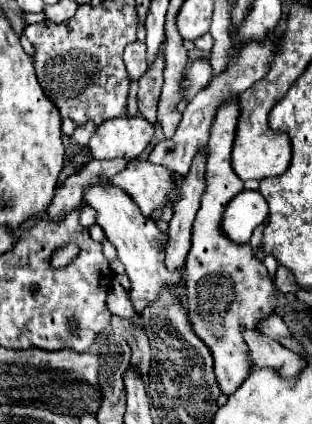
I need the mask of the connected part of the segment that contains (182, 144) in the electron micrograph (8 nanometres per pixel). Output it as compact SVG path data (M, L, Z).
M270 33L268 39L264 41L264 45L262 45L262 43L256 43L256 45L250 43L250 45L244 47L244 49L238 49L238 47L236 47L236 49L234 49L234 55L230 57L228 69L226 69L220 77L214 77L214 79L210 81L210 85L208 85L204 91L200 91L200 93L190 101L190 105L188 105L186 111L182 113L182 121L180 121L174 137L160 141L160 143L152 149L148 161L166 165L168 169L172 169L174 173L178 173L178 175L184 177L184 175L188 173L188 169L190 169L190 163L192 163L194 155L200 151L200 147L206 147L206 145L208 145L208 133L210 133L212 119L214 119L214 113L218 111L218 107L222 107L222 103L226 103L226 101L230 101L230 99L236 99L236 97L242 95L246 89L250 89L250 85L252 85L254 81L260 81L260 79L264 77L264 73L268 71L270 57L272 57L272 55L268 55L268 53L272 53L272 33Z

